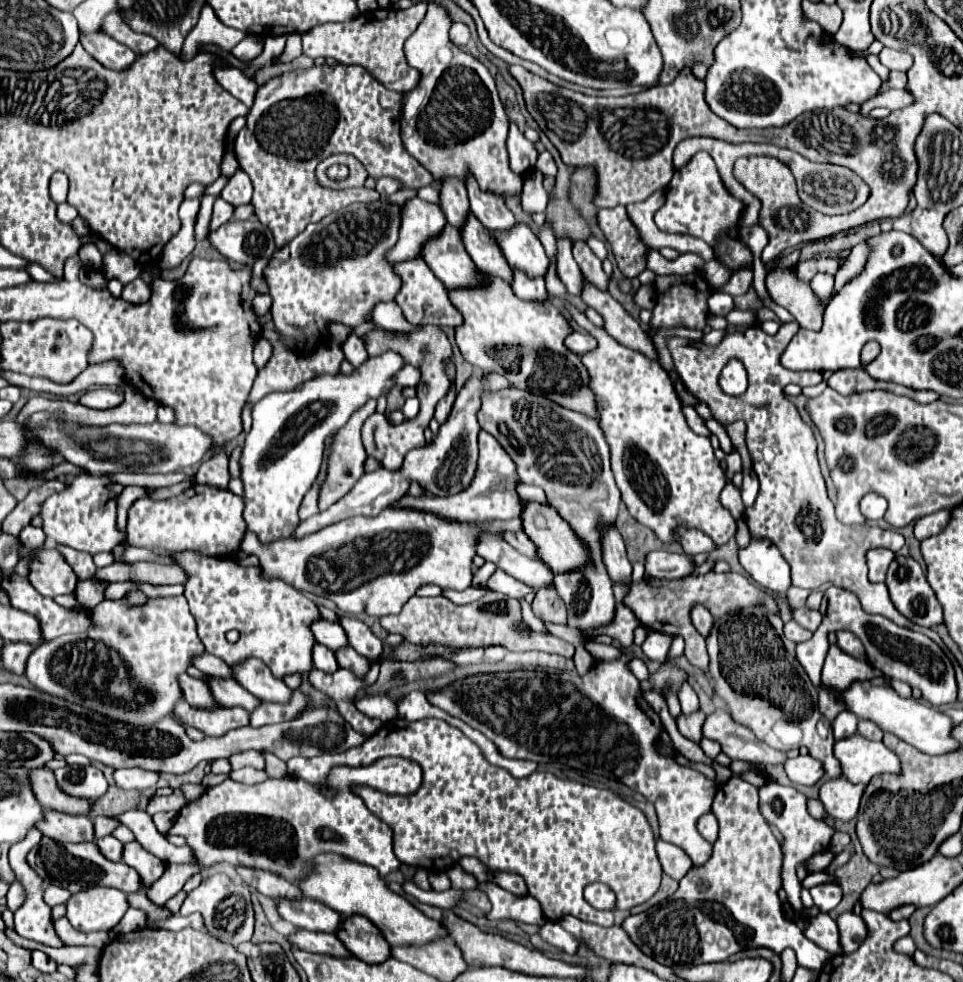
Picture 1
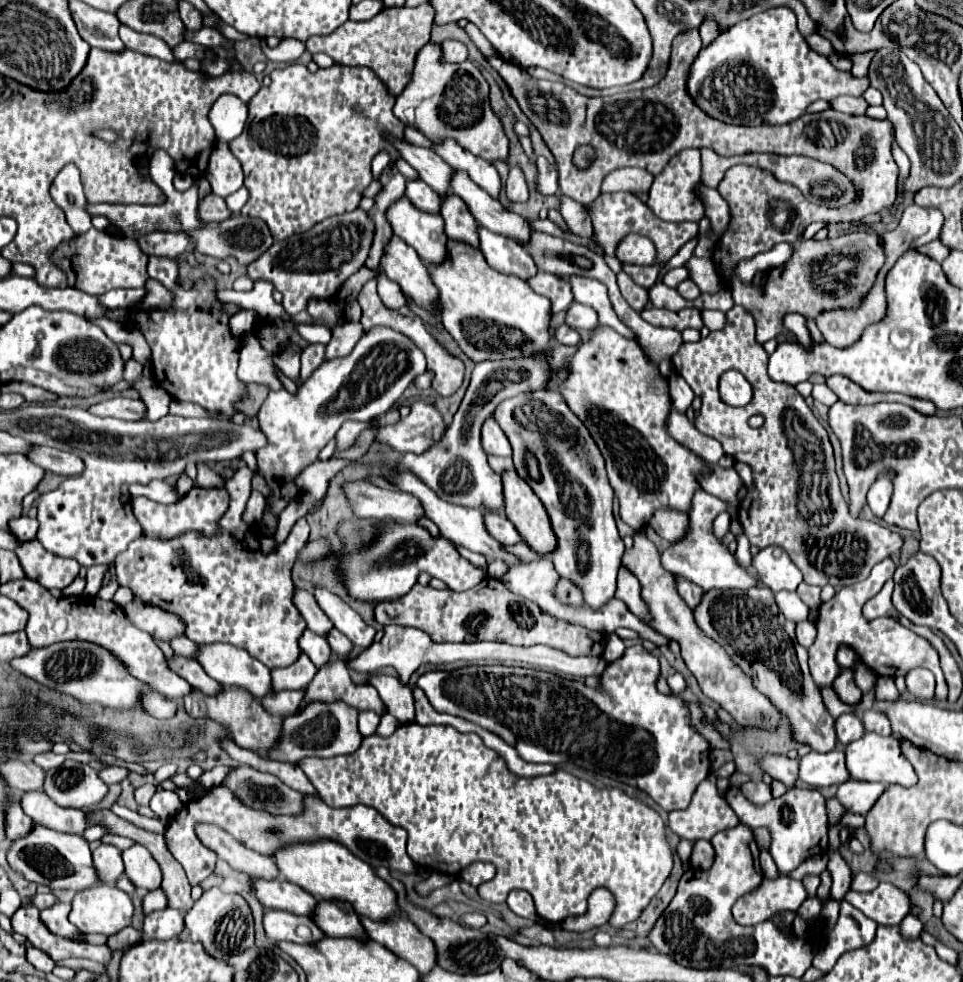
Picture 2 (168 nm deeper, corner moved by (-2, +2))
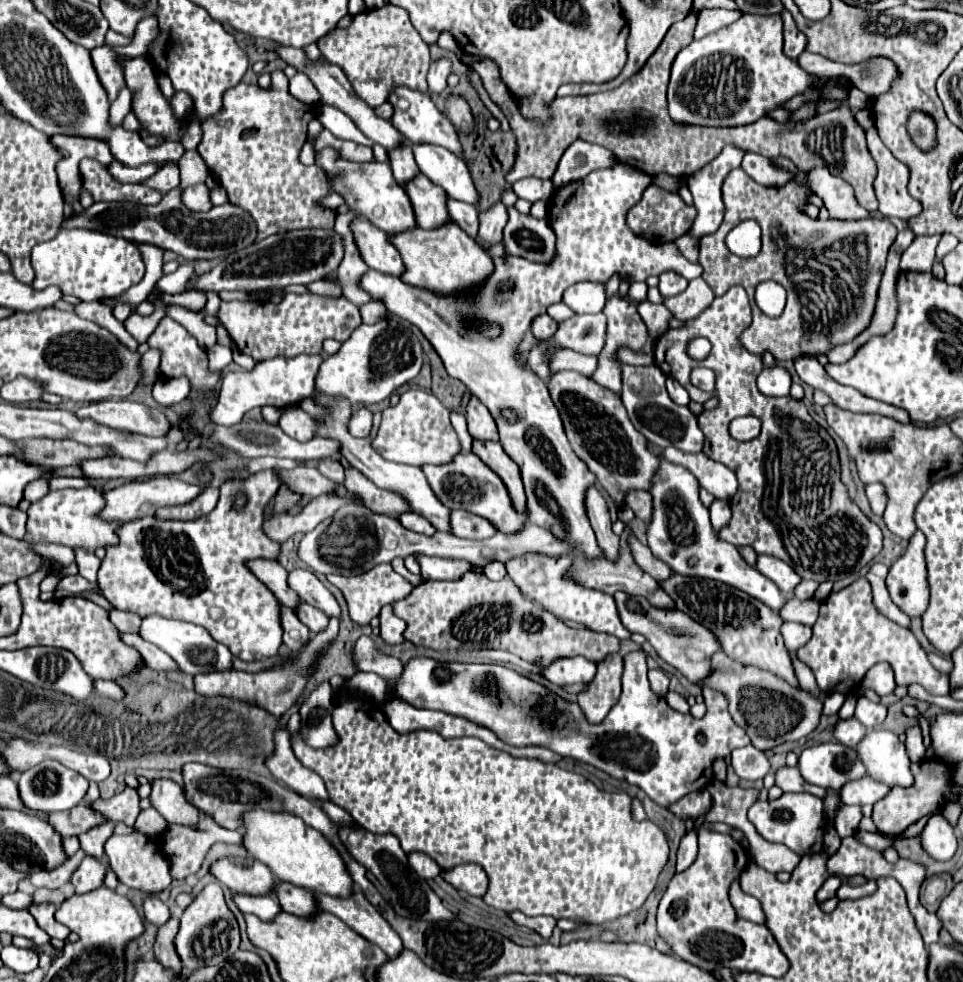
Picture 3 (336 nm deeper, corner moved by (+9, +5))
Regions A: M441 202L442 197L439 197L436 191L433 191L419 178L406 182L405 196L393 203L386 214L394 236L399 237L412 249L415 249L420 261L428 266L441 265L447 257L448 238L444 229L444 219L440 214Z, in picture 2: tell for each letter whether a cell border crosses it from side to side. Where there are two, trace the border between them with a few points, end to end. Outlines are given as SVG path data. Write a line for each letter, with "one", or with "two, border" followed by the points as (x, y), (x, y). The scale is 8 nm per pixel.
A: two, border (405, 196), (422, 212), (439, 214)

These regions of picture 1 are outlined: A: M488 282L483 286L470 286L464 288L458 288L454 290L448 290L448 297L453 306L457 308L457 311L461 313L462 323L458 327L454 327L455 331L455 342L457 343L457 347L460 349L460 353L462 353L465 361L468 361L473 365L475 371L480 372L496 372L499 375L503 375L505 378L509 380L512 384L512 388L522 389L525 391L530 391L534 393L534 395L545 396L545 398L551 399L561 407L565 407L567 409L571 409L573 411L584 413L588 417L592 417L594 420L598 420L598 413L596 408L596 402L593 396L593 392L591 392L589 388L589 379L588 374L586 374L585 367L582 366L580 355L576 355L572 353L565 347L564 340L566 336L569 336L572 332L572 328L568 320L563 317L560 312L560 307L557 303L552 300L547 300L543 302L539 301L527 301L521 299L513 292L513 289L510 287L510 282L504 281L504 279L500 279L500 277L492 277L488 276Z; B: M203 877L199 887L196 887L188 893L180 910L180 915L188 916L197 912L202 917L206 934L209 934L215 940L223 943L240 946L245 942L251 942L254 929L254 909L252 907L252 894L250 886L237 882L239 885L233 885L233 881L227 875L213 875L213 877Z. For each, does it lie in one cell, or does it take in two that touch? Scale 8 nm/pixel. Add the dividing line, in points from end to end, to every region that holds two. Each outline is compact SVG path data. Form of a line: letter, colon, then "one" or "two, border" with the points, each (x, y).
A: one
B: one

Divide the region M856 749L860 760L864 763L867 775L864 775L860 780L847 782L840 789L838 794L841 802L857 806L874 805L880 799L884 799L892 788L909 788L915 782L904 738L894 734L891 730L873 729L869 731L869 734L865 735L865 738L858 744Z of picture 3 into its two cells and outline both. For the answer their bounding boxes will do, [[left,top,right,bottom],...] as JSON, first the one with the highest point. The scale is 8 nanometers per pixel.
[[858,729,915,788],[838,775,890,806]]

